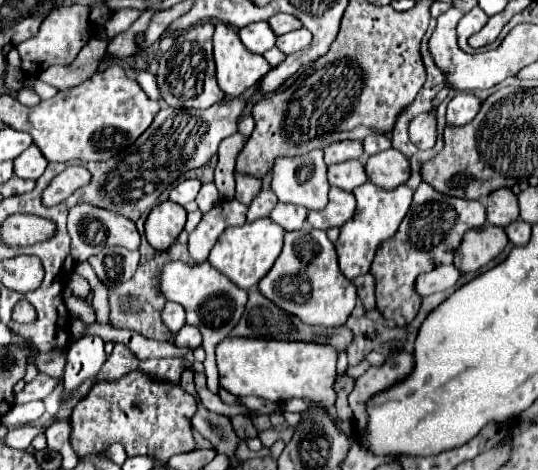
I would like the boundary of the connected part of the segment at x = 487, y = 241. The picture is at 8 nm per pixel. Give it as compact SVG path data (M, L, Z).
M485 224L483 228L469 230L457 250L455 266L461 272L475 272L503 252L507 244L507 234L499 226Z

